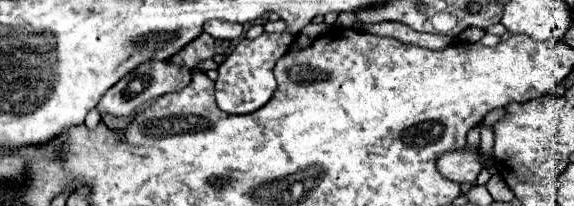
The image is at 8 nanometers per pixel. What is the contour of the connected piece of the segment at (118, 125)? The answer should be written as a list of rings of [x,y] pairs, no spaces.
[[[135,114],[125,116],[125,118],[115,118],[115,116],[103,116],[103,122],[112,130],[123,129],[127,124],[131,124],[134,120]]]

